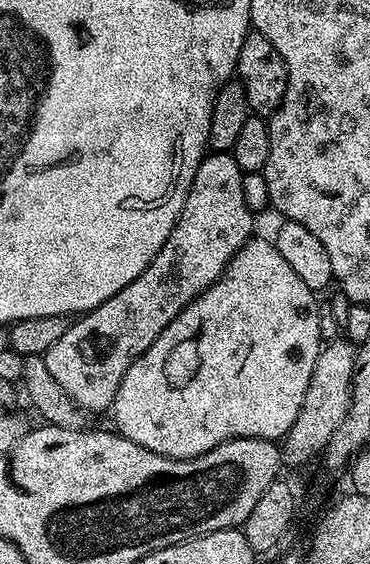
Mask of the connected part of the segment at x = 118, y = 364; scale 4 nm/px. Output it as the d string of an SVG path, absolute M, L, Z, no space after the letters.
M213 151L201 161L179 219L167 235L167 243L151 263L119 295L78 316L69 329L44 354L47 371L55 383L86 414L101 413L112 406L123 375L159 339L159 335L185 308L211 288L225 267L254 236L255 214L243 199L243 174L232 152Z

